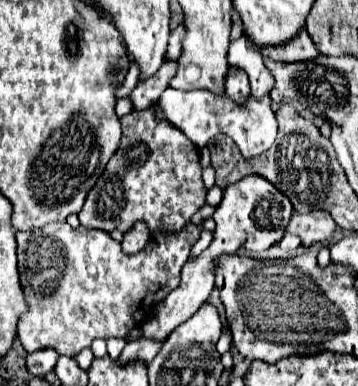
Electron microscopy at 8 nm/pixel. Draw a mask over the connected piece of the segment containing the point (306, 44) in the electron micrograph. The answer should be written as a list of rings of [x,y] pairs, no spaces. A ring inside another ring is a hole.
[[[302,30],[298,34],[298,38],[294,38],[294,42],[290,42],[290,46],[278,46],[278,50],[260,50],[264,56],[268,56],[270,60],[276,62],[308,62],[320,56],[320,52],[316,50],[312,38],[306,34],[306,30]]]

